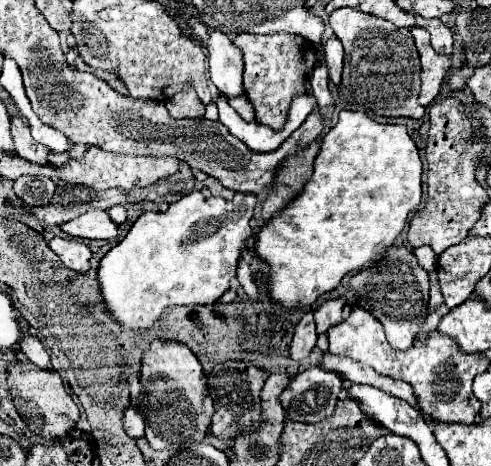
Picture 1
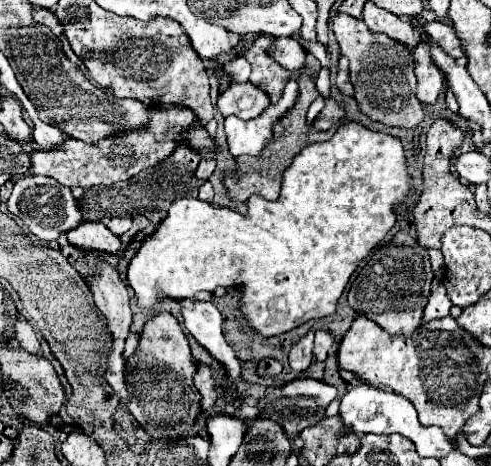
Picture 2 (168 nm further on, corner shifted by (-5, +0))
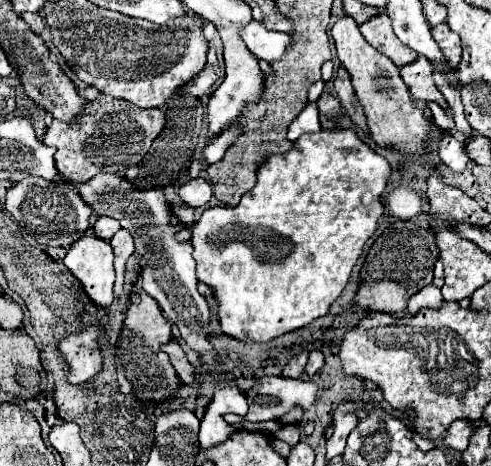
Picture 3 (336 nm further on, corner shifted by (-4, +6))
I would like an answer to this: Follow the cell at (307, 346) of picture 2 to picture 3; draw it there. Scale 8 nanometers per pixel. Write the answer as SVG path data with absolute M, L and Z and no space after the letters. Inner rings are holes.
M300 353L298 357L294 357L284 369L282 369L282 377L288 377L288 379L300 379L304 375L304 365L308 361L308 353Z

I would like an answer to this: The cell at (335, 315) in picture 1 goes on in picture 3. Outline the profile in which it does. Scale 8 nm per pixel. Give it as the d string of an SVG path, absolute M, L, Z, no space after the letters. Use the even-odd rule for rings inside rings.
M312 351L306 363L306 375L314 377L322 369L322 365L324 365L324 355L320 351Z

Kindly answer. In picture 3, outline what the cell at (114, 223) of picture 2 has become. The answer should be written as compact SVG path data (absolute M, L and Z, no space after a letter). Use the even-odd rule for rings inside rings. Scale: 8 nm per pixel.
M100 217L100 219L94 223L94 227L92 227L94 235L100 237L100 239L104 239L104 241L110 241L112 235L114 235L118 229L120 229L120 223L118 223L116 219L110 219L110 217Z

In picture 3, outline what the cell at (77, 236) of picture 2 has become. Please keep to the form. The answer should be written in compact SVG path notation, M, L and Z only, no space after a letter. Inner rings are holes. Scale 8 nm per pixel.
M98 237L76 241L64 257L66 269L82 283L90 301L100 309L108 309L114 299L112 263L114 263L112 247Z

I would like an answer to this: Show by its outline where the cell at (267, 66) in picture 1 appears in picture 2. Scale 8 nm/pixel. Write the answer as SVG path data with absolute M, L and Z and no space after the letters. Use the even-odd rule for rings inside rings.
M261 33L257 35L249 45L245 41L239 41L239 47L245 51L245 59L251 63L253 71L249 81L257 87L261 87L271 103L277 103L277 99L281 99L281 91L285 87L285 83L291 79L291 73L285 71L271 55L269 55L269 47L275 43L273 35Z

